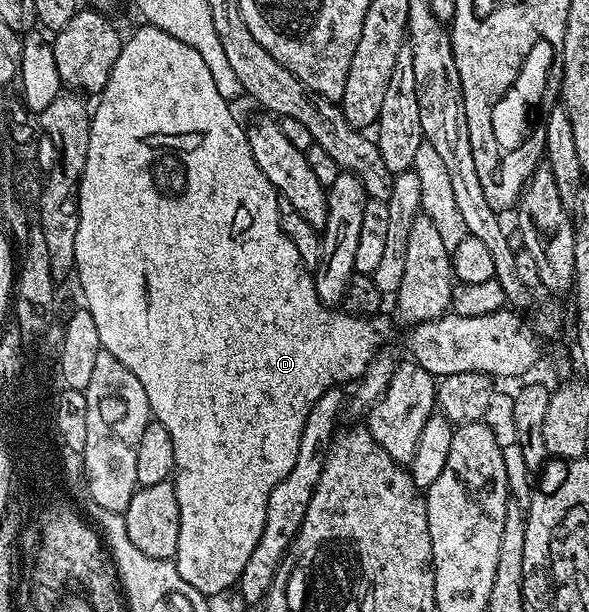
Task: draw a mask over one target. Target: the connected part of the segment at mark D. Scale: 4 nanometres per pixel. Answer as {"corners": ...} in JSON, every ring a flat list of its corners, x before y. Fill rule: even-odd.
{"corners":[[148,23,142,26,124,38,119,59,115,59,115,67,91,113,87,163,77,187,79,231,75,231,75,277,81,280,81,289,85,292,83,305,91,311,91,319,95,319,102,350,115,355,115,359,143,383,150,414,167,427,167,435,171,435,171,443,175,443,175,484,179,499,179,547,175,564,181,578,191,583,195,591,208,595,234,588,240,582,243,567,247,567,247,559,251,559,251,551,255,551,255,543,259,543,271,491,275,491,275,483,295,467,303,423,307,423,311,407,319,403,319,395,340,386,340,381,353,383,360,378,365,367,382,352,381,344,389,333,389,321,385,315,368,319,354,317,352,313,323,304,310,266,303,263,299,251,295,251,295,243,291,243,283,231,277,206,279,194,267,175,259,171,259,163,255,163,255,155,251,155,246,126,233,118,230,102,219,95,207,63,203,63,195,47,179,43,175,35,167,35]]}

